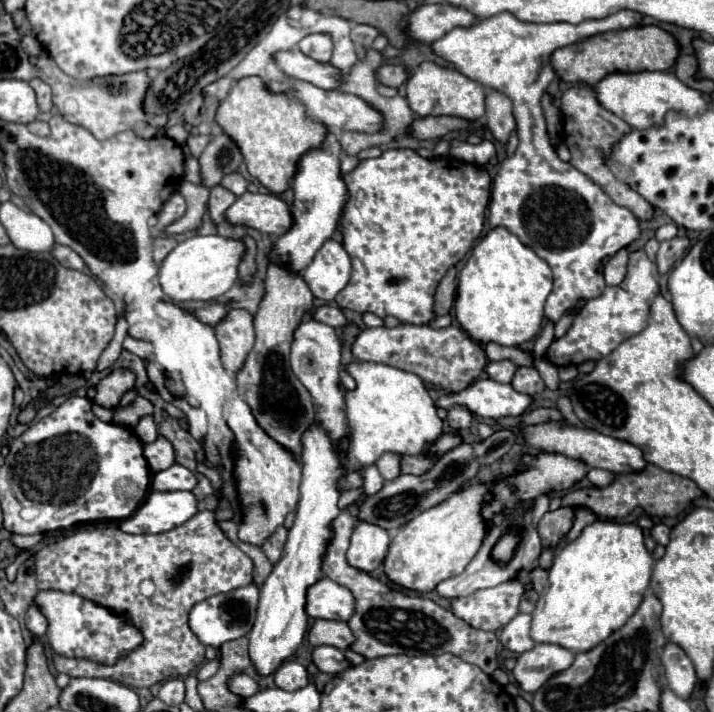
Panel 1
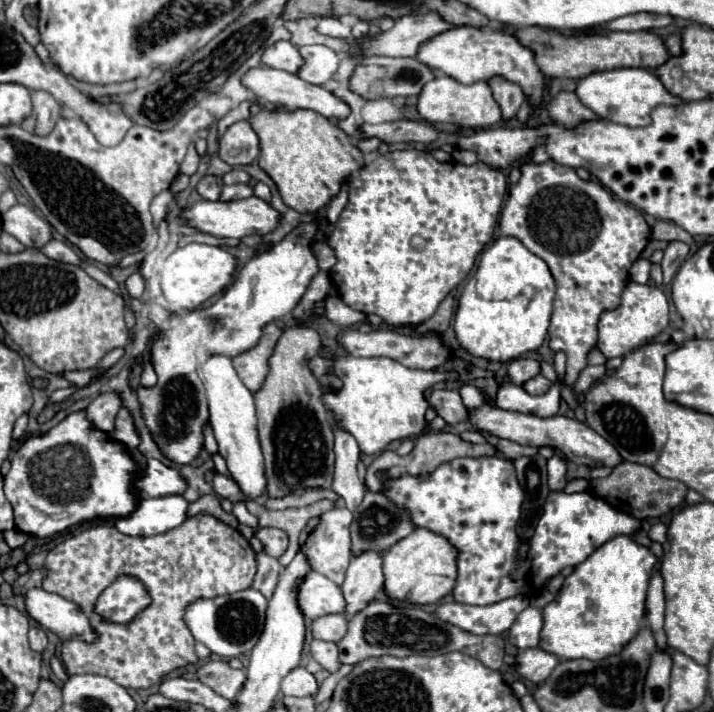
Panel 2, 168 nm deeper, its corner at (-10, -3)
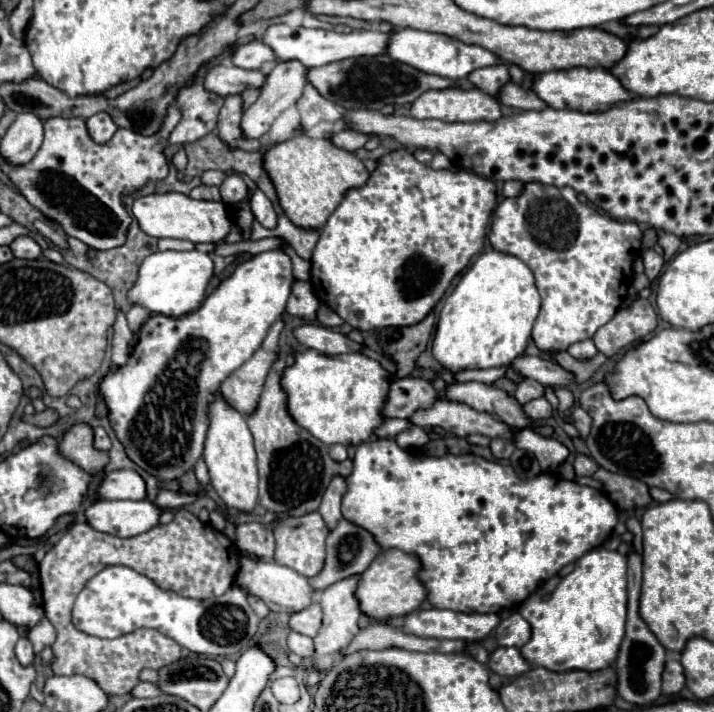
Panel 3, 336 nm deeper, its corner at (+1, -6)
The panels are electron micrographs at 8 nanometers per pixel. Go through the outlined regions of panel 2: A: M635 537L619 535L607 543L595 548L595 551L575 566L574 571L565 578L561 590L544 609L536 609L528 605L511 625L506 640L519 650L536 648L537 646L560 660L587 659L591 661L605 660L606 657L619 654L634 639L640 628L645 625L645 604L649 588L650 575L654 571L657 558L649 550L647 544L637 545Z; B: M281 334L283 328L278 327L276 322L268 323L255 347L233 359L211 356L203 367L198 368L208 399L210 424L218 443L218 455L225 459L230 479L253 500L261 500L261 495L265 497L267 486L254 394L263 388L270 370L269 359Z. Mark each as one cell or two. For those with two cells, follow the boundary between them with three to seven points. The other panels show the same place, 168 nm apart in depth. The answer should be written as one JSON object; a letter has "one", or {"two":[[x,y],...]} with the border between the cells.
{"A":{"two":[[542,610],[543,622],[539,633],[538,645]]},"B":{"two":[[232,359],[231,363],[236,375],[254,393]]}}

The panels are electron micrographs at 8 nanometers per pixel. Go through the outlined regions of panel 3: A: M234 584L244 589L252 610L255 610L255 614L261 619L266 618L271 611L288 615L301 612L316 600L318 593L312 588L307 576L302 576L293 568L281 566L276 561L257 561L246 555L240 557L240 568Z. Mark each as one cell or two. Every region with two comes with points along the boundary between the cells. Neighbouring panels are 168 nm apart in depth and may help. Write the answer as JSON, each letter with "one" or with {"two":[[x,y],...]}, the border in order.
{"A":{"two":[[247,595],[250,593],[256,595],[271,610]]}}

